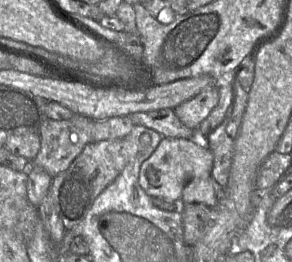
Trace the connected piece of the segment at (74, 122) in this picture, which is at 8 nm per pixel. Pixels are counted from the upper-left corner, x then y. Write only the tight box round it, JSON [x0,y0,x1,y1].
[33,114,95,178]

